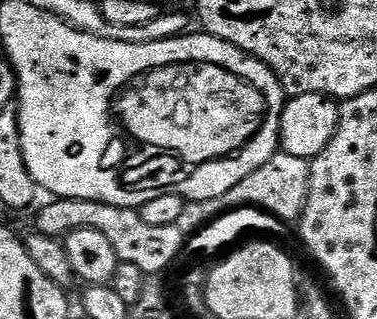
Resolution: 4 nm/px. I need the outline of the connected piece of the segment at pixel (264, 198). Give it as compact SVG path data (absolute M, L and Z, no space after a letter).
M277 153L269 164L257 168L237 188L229 188L225 196L217 196L213 200L204 202L187 202L185 212L181 212L179 226L184 235L190 236L203 229L208 222L215 221L220 214L229 210L240 208L262 208L266 213L282 220L284 223L294 223L302 215L303 206L307 202L307 189L309 188L309 172L311 171L308 159L289 156L285 153Z

